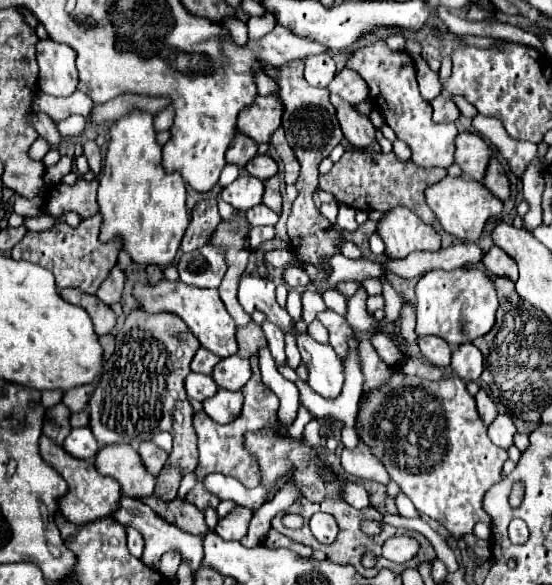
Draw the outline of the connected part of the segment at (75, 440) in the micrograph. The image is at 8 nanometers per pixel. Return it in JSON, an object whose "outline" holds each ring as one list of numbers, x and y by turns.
{"outline":[[85,426,85,428,73,428,71,434,65,438,63,448,79,460,89,460,99,450,99,444,97,444,91,428]]}

